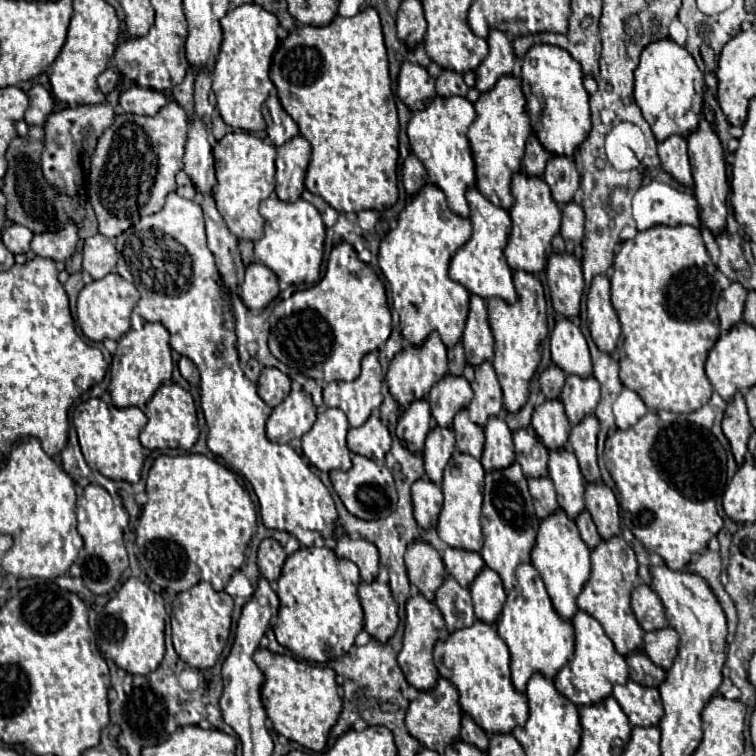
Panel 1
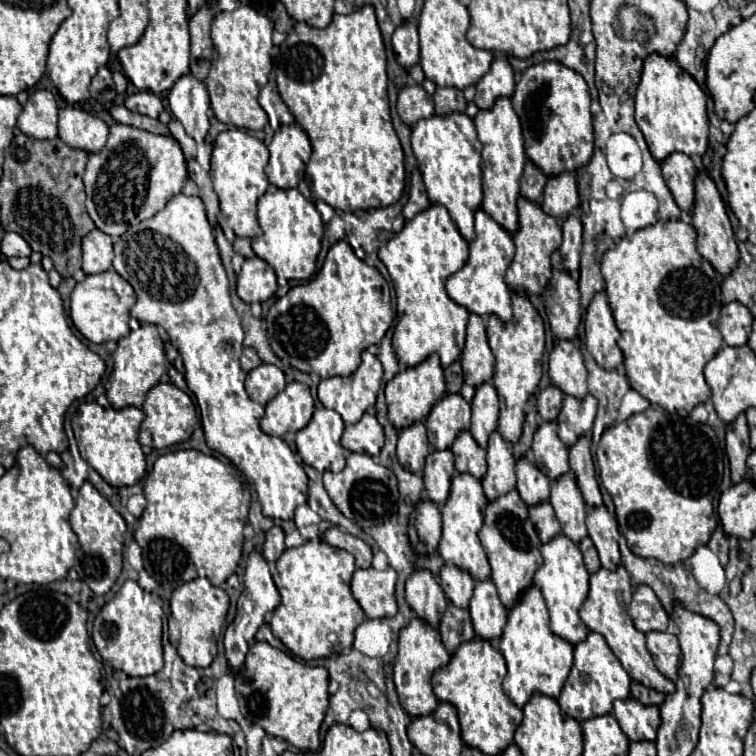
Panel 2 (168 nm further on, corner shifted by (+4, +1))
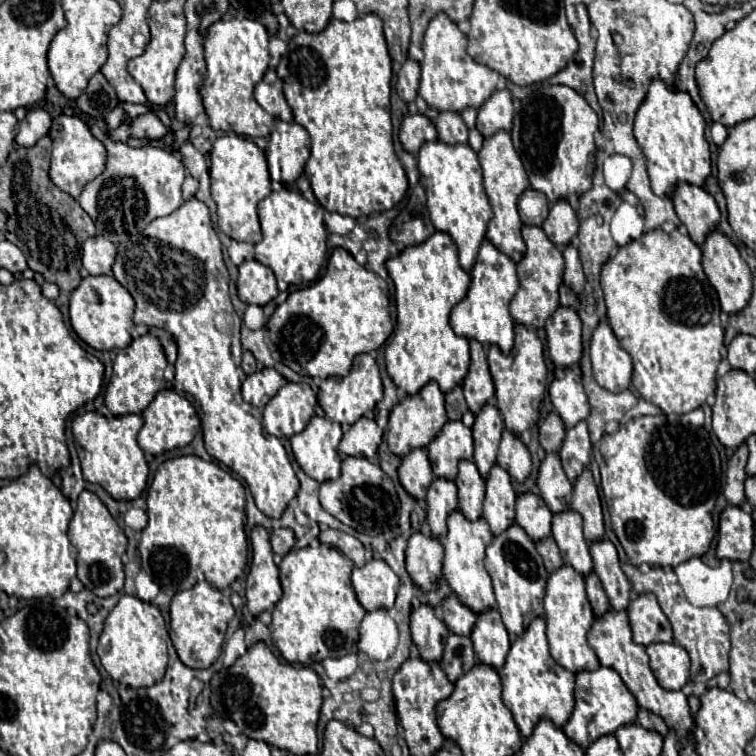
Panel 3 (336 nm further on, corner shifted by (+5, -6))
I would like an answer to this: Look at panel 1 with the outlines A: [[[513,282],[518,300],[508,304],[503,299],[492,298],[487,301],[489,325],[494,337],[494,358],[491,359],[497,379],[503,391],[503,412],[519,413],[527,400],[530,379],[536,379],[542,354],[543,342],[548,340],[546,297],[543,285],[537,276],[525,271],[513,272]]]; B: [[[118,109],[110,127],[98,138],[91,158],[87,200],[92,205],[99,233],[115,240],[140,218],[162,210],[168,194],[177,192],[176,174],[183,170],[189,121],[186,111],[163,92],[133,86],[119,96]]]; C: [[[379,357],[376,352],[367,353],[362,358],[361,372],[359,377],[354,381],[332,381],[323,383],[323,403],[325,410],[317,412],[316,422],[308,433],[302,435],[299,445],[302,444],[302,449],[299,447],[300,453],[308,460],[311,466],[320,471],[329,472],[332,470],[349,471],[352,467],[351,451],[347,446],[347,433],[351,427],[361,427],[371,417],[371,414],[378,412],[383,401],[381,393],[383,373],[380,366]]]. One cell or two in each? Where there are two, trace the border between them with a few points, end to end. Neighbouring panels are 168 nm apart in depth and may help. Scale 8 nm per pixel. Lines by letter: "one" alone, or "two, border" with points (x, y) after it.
A: one
B: two, border (169, 99), (153, 115), (122, 112)
C: two, border (326, 407), (339, 408), (345, 414), (347, 422), (351, 426)

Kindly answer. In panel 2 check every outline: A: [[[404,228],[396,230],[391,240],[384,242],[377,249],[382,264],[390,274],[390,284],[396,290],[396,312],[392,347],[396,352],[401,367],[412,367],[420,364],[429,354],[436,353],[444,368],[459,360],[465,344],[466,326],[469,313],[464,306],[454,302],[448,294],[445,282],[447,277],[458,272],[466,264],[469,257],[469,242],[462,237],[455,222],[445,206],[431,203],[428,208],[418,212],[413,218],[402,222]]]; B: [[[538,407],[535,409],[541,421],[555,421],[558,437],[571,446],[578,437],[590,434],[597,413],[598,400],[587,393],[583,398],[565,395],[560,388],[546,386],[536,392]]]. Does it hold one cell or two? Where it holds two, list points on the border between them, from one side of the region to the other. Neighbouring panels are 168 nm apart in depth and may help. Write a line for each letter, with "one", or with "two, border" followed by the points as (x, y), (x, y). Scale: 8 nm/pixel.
A: one
B: two, border (565, 395), (562, 398), (561, 407), (555, 421)

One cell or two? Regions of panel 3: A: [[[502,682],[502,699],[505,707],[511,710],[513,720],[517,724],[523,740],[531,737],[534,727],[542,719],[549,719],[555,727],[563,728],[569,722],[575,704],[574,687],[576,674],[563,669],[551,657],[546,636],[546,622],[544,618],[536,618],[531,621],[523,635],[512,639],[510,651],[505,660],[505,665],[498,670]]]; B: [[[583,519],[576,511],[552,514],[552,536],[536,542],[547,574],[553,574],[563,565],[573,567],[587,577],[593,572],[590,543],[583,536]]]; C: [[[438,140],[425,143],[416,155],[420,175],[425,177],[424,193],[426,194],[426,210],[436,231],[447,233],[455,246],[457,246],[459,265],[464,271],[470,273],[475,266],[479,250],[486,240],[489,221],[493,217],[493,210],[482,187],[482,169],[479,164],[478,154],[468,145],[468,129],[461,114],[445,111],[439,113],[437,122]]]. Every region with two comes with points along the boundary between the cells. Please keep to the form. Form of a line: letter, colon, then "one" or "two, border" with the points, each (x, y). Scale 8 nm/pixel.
A: one
B: two, border (552, 536), (557, 550), (564, 564)
C: two, border (438, 140), (449, 144), (467, 144)

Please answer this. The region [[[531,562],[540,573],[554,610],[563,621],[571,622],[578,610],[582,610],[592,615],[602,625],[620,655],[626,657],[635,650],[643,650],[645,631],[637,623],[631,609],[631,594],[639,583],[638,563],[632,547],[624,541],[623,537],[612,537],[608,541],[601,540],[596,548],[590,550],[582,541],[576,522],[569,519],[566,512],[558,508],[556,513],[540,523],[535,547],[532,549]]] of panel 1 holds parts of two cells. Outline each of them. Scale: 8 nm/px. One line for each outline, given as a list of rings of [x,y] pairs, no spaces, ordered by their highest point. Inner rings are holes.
[[[558,508],[556,513],[540,523],[531,562],[540,573],[558,616],[571,622],[579,610],[578,596],[591,575],[591,550],[582,541],[576,522],[569,519],[562,509]]]
[[[623,537],[601,540],[600,544],[591,550],[591,575],[578,596],[577,604],[579,610],[589,613],[602,625],[616,651],[624,657],[635,650],[643,650],[645,631],[637,623],[631,609],[631,594],[638,583],[636,554]]]

